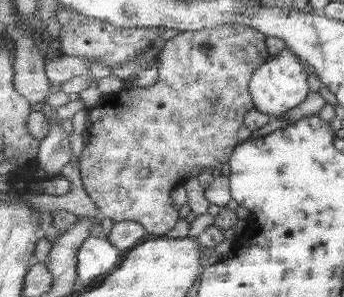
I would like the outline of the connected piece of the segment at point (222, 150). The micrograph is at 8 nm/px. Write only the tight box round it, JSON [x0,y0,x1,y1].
[81,24,272,237]

